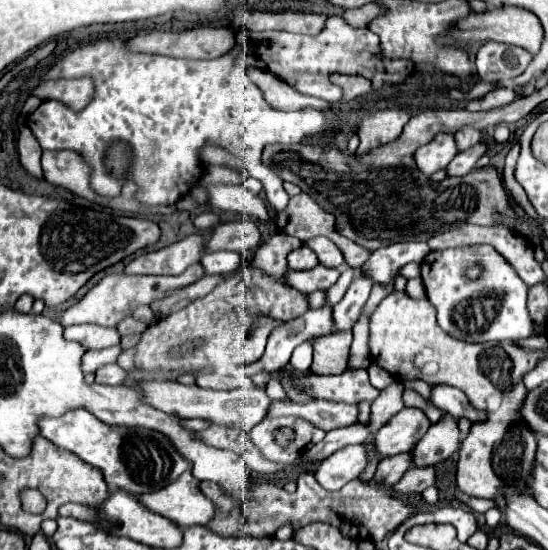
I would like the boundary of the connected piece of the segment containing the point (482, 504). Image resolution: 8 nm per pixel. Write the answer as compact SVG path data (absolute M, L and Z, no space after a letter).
M456 491L456 497L460 499L460 501L464 501L464 503L468 503L474 511L478 511L478 513L486 513L490 507L494 507L494 503L490 503L488 499L474 499L474 497L466 497L466 495L462 495L460 491Z

